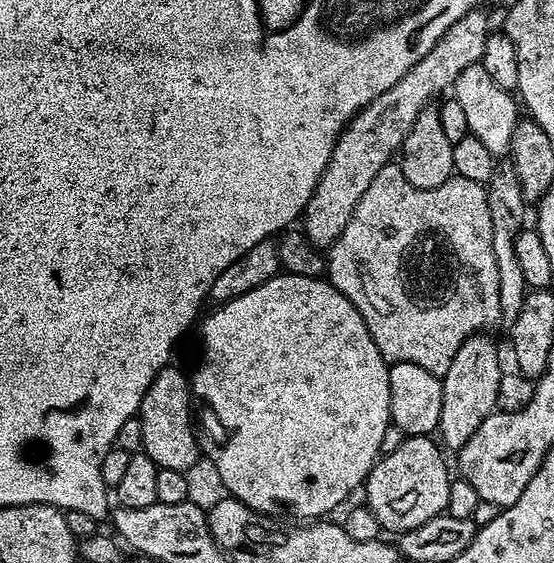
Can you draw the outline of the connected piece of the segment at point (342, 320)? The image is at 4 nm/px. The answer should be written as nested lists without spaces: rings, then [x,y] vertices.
[[[274,275],[265,285],[257,285],[257,289],[249,289],[249,293],[241,293],[241,297],[231,299],[227,303],[218,304],[215,312],[204,318],[203,323],[203,356],[199,359],[199,368],[193,375],[193,391],[211,406],[213,414],[219,418],[223,427],[231,430],[231,436],[223,447],[223,459],[215,459],[221,480],[227,487],[230,498],[240,499],[245,505],[256,509],[271,507],[274,503],[284,503],[287,507],[296,507],[303,517],[327,517],[334,507],[339,507],[355,490],[362,488],[367,475],[380,458],[385,429],[392,426],[391,410],[389,409],[389,366],[381,357],[361,313],[345,296],[326,278],[314,279],[304,275]]]

